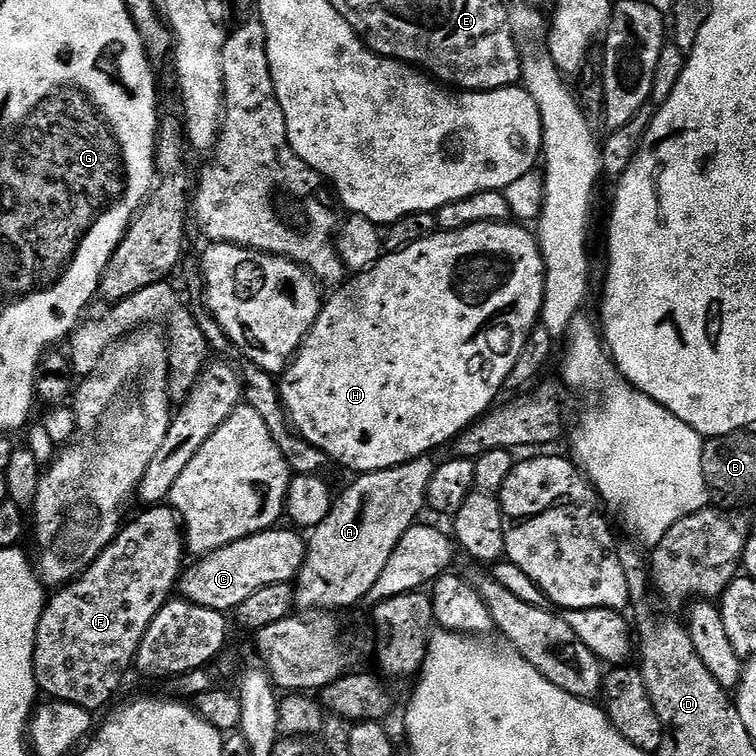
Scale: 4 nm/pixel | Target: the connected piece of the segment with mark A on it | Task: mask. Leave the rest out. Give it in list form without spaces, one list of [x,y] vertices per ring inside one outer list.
[[[431,455],[419,456],[396,468],[365,472],[353,479],[356,481],[345,490],[341,500],[339,497],[335,501],[331,514],[318,527],[311,529],[307,537],[306,558],[294,581],[297,609],[340,610],[336,608],[348,608],[367,597],[374,582],[378,582],[378,574],[386,570],[386,562],[390,562],[394,550],[400,547],[402,534],[406,534],[406,530],[410,530],[421,519],[420,511],[425,511],[430,478],[434,478],[437,465],[437,461],[432,459]]]

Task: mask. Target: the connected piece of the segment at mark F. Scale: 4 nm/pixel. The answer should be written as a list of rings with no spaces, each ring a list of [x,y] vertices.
[[[148,506],[143,511],[141,516],[136,516],[133,520],[131,517],[121,527],[110,546],[106,546],[104,553],[77,580],[63,585],[57,591],[60,593],[45,603],[34,646],[36,686],[43,695],[44,692],[48,695],[45,697],[56,702],[82,706],[93,714],[99,713],[99,708],[106,707],[115,698],[128,671],[133,671],[142,638],[146,630],[150,630],[150,622],[154,622],[156,615],[177,591],[185,567],[184,556],[186,557],[180,518],[171,506]]]

